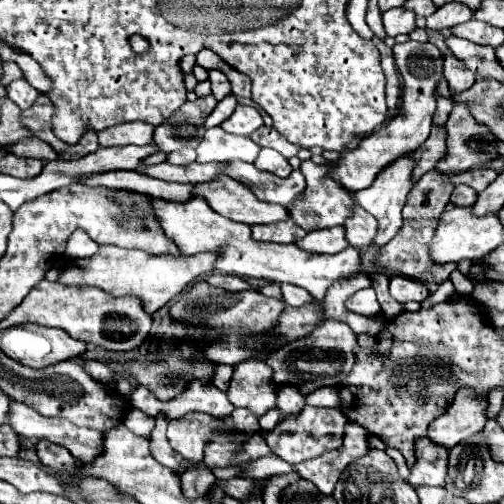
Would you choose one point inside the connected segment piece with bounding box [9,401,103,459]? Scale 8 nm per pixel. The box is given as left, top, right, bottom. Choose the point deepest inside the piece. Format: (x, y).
(83, 443)

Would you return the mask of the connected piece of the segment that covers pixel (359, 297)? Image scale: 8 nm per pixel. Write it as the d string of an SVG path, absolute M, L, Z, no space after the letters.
M371 287L361 289L355 295L351 295L347 299L347 309L353 311L353 313L357 313L357 315L367 315L367 317L373 317L373 315L381 313L379 301L377 301L375 291Z

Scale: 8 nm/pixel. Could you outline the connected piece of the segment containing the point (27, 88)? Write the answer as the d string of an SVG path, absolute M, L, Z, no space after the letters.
M17 79L13 83L9 83L7 87L7 95L11 101L15 101L21 109L29 109L37 97L39 97L39 91L33 89L25 79Z

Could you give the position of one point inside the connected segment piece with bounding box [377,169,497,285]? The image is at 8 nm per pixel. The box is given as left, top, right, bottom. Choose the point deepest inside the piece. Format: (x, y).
(407, 253)

